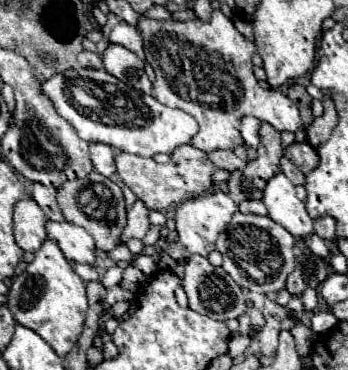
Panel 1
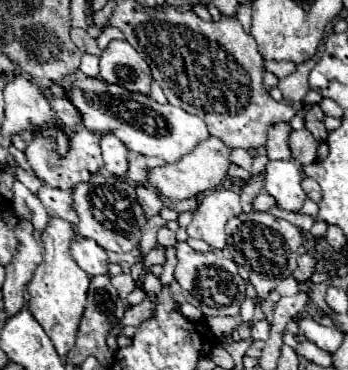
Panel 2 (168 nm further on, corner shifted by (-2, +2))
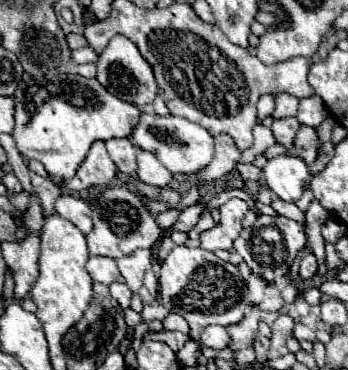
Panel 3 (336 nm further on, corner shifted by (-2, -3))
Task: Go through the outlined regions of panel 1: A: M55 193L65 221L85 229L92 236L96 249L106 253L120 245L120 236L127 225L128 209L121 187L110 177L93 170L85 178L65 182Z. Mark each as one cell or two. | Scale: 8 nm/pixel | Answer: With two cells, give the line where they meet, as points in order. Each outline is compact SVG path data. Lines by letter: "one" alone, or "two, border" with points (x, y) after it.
A: one

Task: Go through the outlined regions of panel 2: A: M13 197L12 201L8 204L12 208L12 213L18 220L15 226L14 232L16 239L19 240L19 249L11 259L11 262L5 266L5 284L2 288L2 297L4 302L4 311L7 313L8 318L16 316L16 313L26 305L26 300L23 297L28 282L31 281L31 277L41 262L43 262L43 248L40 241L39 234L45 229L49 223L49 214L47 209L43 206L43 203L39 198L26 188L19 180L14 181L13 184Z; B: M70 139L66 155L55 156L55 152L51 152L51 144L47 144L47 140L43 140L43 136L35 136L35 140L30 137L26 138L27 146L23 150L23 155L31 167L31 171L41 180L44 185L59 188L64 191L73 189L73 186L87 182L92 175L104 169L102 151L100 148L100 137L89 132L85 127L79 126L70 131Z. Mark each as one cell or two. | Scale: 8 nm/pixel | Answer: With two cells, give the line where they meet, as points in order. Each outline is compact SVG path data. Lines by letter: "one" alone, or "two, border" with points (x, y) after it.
A: two, border (18, 220), (27, 220), (38, 234)
B: one

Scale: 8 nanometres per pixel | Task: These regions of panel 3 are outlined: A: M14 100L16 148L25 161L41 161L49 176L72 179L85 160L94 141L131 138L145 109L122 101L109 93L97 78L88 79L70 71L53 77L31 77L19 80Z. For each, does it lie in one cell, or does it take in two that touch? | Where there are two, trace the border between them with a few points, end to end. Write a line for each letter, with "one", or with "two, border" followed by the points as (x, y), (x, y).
A: one

